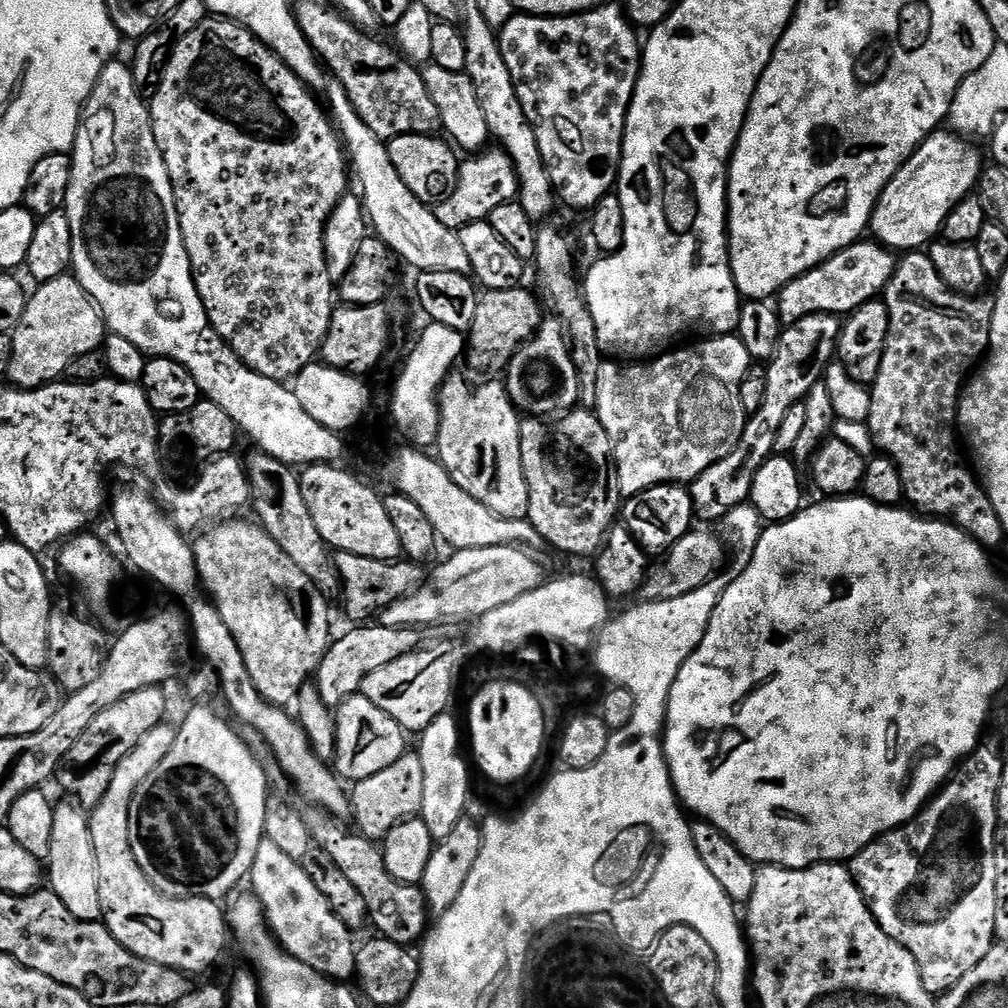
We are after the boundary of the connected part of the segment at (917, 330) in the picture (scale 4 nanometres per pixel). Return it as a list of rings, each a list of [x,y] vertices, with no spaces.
[[[912,250],[899,257],[892,281],[884,289],[882,299],[890,314],[890,330],[884,343],[878,378],[870,386],[872,401],[866,430],[872,436],[873,445],[898,466],[904,500],[917,513],[928,518],[951,518],[984,548],[995,550],[1006,540],[1002,522],[998,522],[998,514],[994,514],[994,506],[990,506],[983,484],[969,469],[968,473],[959,464],[960,456],[956,453],[956,407],[960,405],[960,389],[990,347],[995,299],[988,294],[955,292],[946,286],[938,270],[934,270],[934,262],[930,262],[928,255],[920,250]]]

